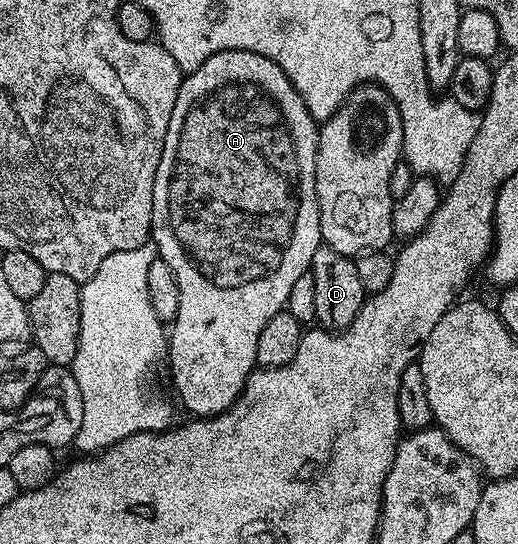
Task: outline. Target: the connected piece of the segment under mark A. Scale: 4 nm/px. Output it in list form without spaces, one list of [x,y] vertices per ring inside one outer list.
[[[218,51],[214,55],[210,55],[210,59],[206,59],[206,63],[202,63],[202,67],[198,67],[198,71],[187,74],[180,82],[178,99],[174,99],[174,111],[170,115],[170,127],[166,127],[166,139],[162,147],[162,159],[158,163],[158,171],[154,179],[154,191],[152,192],[152,235],[150,241],[156,247],[159,260],[165,261],[170,267],[170,271],[174,271],[174,279],[178,279],[178,315],[170,322],[170,336],[166,341],[166,361],[172,364],[172,385],[176,388],[176,393],[180,396],[181,403],[192,412],[189,414],[193,418],[217,417],[219,413],[225,413],[240,398],[240,394],[244,391],[246,379],[252,374],[253,369],[257,368],[256,352],[258,351],[258,335],[262,335],[262,327],[266,327],[266,323],[270,323],[270,319],[274,319],[274,315],[282,312],[290,299],[290,291],[293,289],[293,284],[297,282],[298,278],[304,272],[312,268],[314,251],[318,251],[318,247],[322,243],[320,235],[320,212],[318,211],[318,199],[316,198],[316,156],[318,155],[319,138],[318,123],[310,115],[310,111],[306,107],[302,95],[298,95],[298,91],[292,86],[290,79],[286,79],[286,71],[282,71],[282,67],[278,67],[278,63],[274,63],[262,55],[251,53],[250,51]]]

